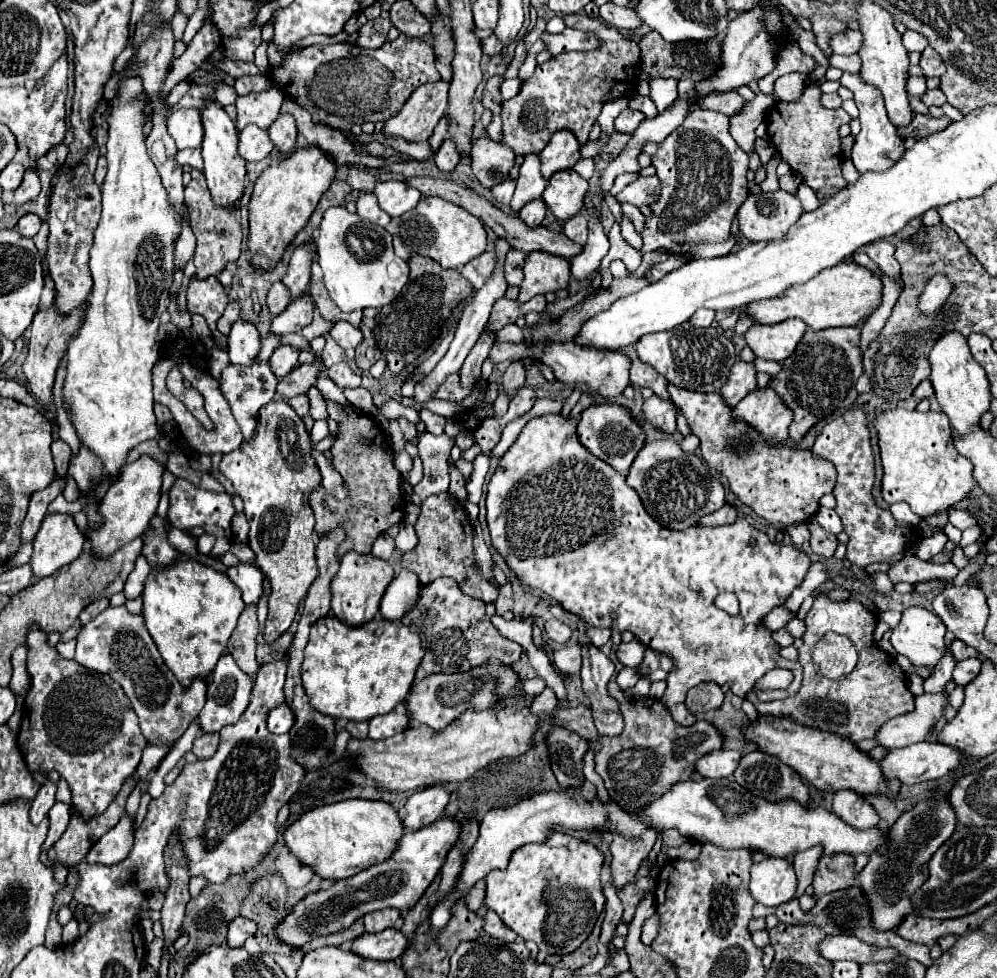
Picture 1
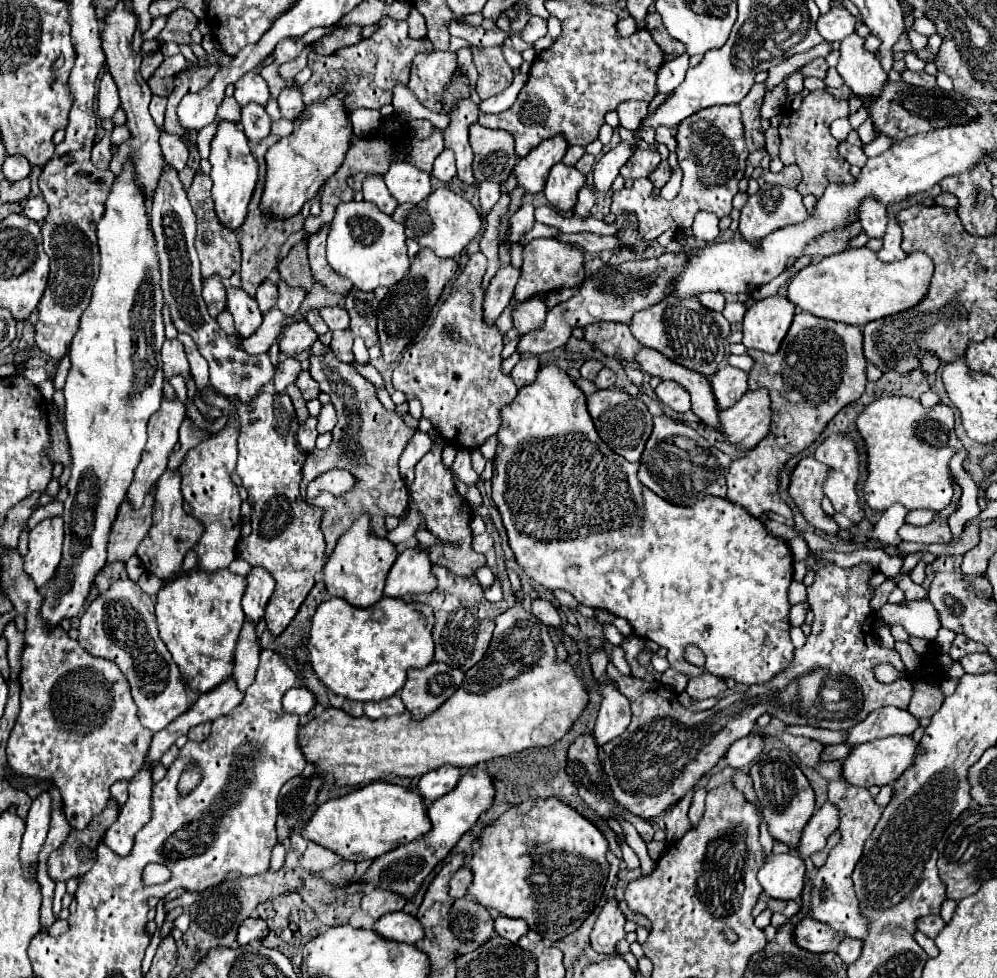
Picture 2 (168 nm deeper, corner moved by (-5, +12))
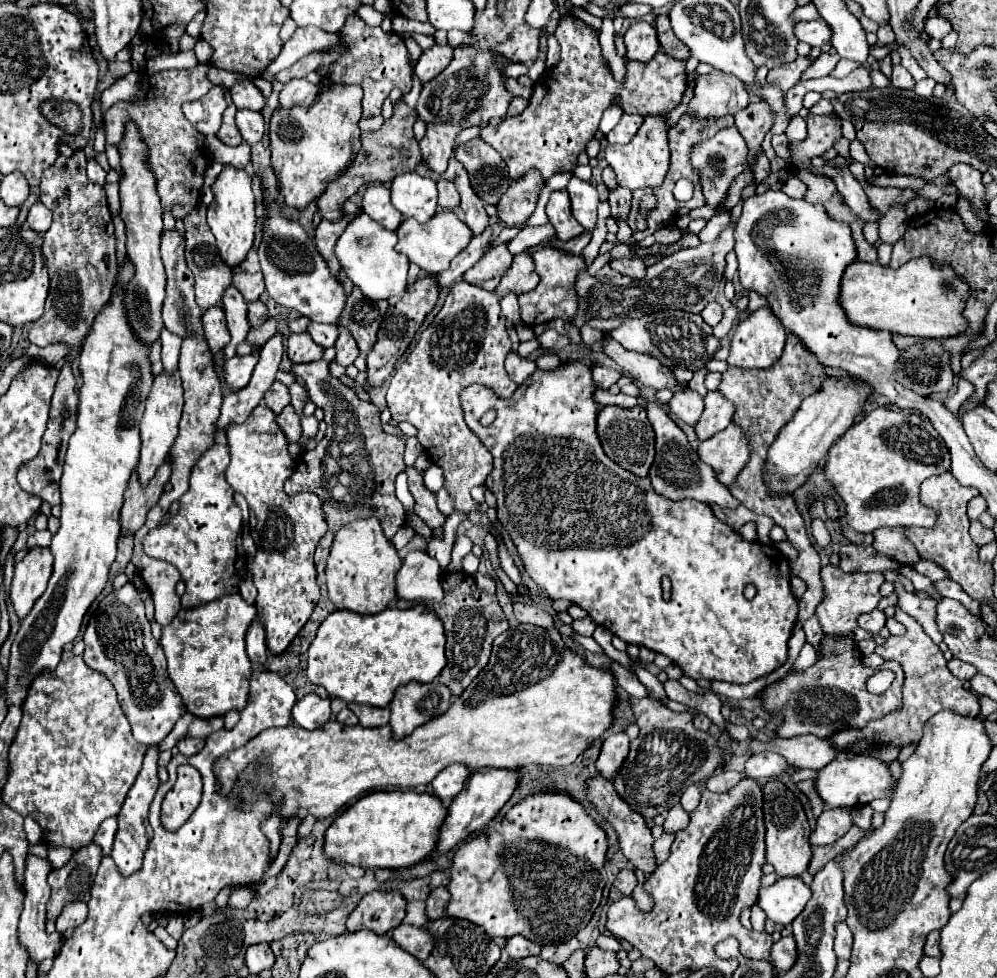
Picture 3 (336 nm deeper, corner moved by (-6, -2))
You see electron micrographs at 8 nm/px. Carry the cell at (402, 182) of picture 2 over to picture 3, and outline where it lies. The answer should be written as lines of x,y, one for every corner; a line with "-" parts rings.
414,172
392,180
392,204
404,218
428,222
436,214
436,182

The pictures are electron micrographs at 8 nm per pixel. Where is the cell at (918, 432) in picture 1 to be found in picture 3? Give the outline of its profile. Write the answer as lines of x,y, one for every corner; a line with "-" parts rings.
876,408
876,410
872,410
870,414
866,414
858,424
852,424
848,430
846,430
846,434
830,448
830,452
828,452
828,458
826,458
826,476
830,478
830,482
834,484
834,488
836,488
836,492
838,492
838,496
844,500
844,504
846,504
846,520
848,520
848,524
850,524
850,528
852,530
856,530
856,532
862,532
862,534
868,534
868,532
874,532
874,530
878,530
878,528
882,528
882,526
890,526
890,528
894,528
894,526
924,526
924,528
932,528
934,524
936,524
936,520
938,520
938,510
930,510
928,506
922,506
922,502
920,502
920,484
926,480
926,478
930,478
930,476
938,476
938,474
944,474
944,472
948,472
950,470
950,452
946,450
946,444
942,442
942,438
938,438
938,432
934,430
934,426
928,422
928,420
922,420
918,414
908,414
906,410
894,410
894,408

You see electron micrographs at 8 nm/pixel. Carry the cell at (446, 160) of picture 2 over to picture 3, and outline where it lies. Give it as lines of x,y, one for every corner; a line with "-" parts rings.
438,180
438,204
444,210
452,210
460,204
460,196
456,192
456,186
450,180

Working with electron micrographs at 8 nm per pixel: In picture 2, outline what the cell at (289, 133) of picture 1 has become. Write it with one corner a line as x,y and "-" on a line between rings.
287,82
277,102
283,118
295,120
295,128
289,136
279,138
265,154
267,180
261,198
261,208
265,208
265,212
273,212
273,216
295,216
307,200
317,196
325,180
333,176
341,166
345,152
351,144
353,126
345,108
345,92
341,90
305,108
301,88
295,82

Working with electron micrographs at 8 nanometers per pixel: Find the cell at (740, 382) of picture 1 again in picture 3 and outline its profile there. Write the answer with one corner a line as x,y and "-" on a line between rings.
708,392
704,398
704,412
702,418
696,424
696,434
700,440
708,440
712,434
724,430
734,416
734,404
728,398
722,398
722,394

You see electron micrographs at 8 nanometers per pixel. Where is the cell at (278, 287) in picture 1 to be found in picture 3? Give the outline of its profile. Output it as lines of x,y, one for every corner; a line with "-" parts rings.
256,300
256,302
248,304
248,320
250,320
252,328
262,326
266,322
266,318
268,318
268,308
266,308
264,302

